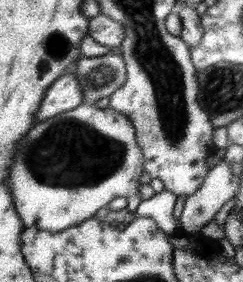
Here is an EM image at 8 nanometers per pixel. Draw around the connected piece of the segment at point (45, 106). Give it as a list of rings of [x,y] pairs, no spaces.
[[[68,68],[48,88],[47,94],[42,99],[35,120],[37,123],[44,122],[52,116],[60,115],[76,108],[83,103],[83,88],[79,84],[78,76],[72,68]]]

